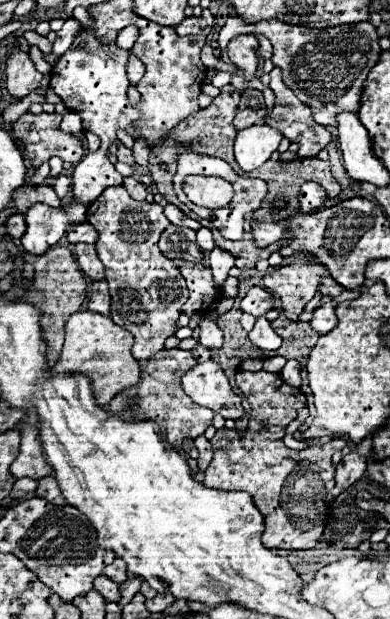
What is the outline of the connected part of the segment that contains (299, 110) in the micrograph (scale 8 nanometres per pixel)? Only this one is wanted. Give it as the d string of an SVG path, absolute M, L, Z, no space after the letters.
M273 67L273 71L269 73L269 77L271 77L269 87L273 89L277 101L275 101L273 111L265 117L265 123L271 125L271 127L275 127L275 129L277 129L283 137L287 137L289 141L299 143L299 153L297 153L299 157L317 157L317 153L319 153L323 147L329 145L331 133L329 133L323 125L315 123L315 119L313 119L313 115L311 115L311 109L309 109L305 103L301 103L301 101L295 97L295 93L283 83L283 79L281 79L281 69Z

